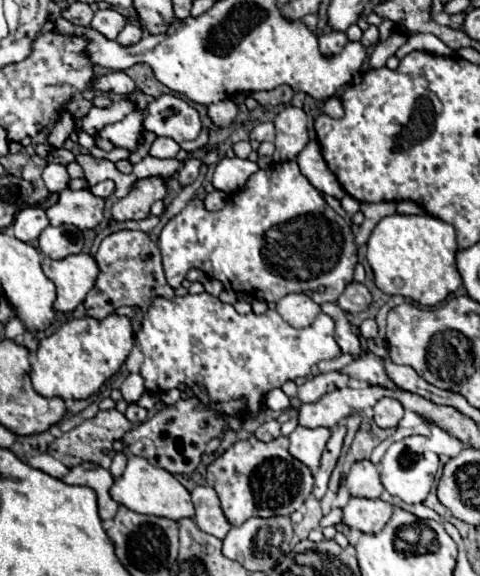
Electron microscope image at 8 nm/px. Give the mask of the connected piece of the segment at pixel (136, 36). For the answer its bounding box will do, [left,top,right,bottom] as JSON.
[117,23,143,45]

